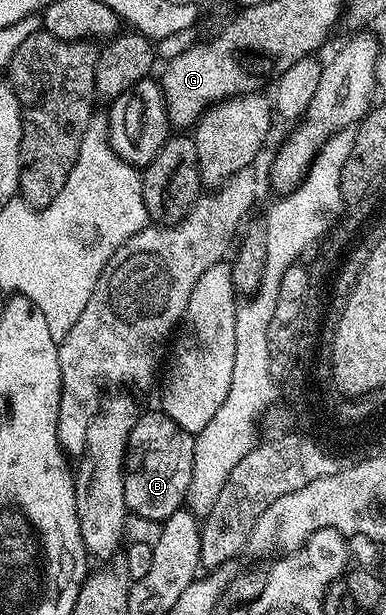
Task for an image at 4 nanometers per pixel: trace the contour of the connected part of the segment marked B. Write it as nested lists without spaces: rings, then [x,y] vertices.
[[[155,408],[140,413],[127,441],[127,457],[123,460],[125,504],[132,515],[147,522],[162,524],[187,501],[187,489],[193,476],[193,435],[185,432],[172,418]]]

